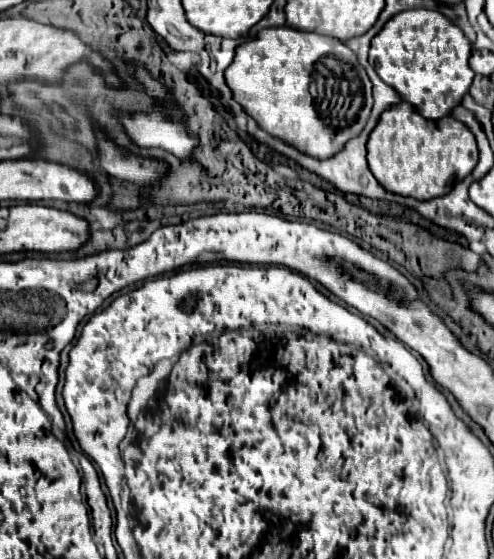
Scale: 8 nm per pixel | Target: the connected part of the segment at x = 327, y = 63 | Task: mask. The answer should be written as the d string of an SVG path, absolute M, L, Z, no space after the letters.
M291 26L265 28L255 40L239 44L231 66L225 70L225 80L233 90L233 98L267 134L277 136L297 150L317 158L329 158L337 154L337 150L341 150L347 140L355 138L367 124L373 106L367 72L359 64L355 52L347 48L347 44L331 36L295 30Z

